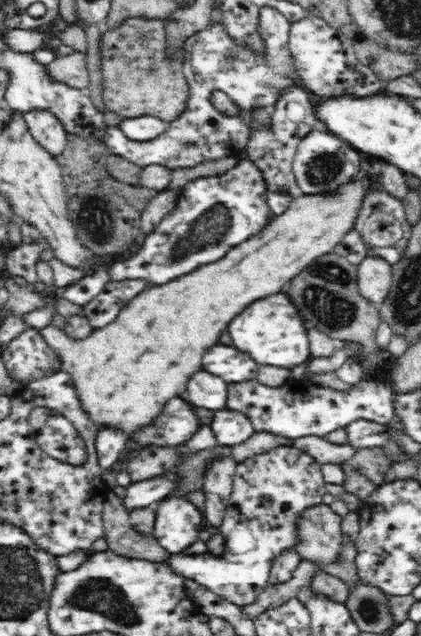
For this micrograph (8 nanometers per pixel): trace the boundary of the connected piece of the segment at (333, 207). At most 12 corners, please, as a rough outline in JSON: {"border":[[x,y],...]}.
{"border":[[355,178],[296,192],[224,258],[112,324],[38,329],[100,430],[128,437],[204,352],[354,230]]}

